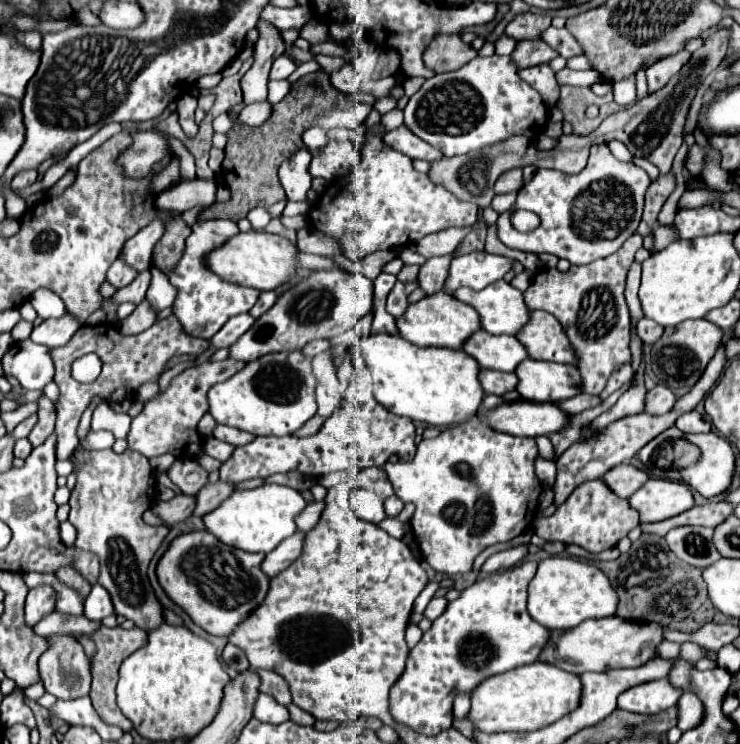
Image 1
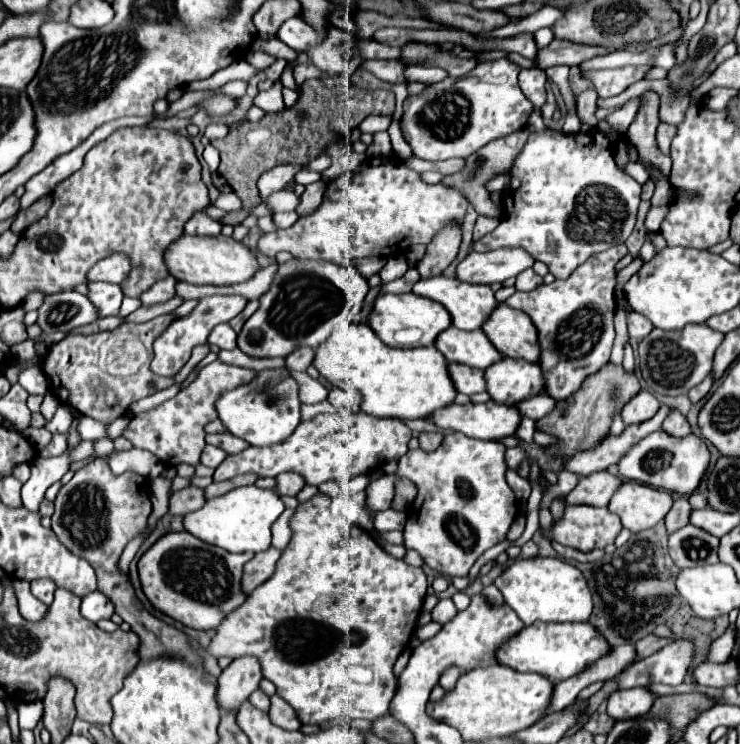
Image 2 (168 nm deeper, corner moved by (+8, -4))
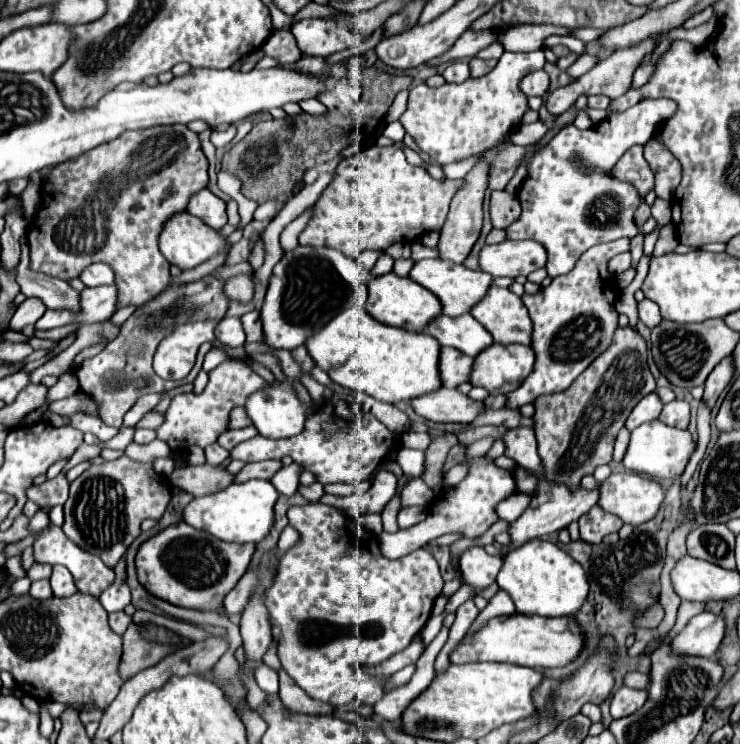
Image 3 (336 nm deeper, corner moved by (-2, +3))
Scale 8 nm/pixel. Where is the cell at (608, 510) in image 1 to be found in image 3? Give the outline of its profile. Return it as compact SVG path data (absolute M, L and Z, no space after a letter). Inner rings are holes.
M592 507L586 515L580 517L580 539L586 543L600 543L608 533L620 531L624 521L618 515L604 511L602 507Z

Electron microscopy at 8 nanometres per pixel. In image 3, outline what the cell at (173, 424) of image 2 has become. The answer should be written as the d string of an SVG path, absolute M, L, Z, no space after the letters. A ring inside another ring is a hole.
M224 361L210 371L210 381L200 395L192 391L192 393L180 393L172 399L168 411L164 413L164 423L156 429L156 437L168 443L168 447L174 453L186 453L194 445L206 447L210 443L216 443L218 435L228 427L230 409L244 405L246 397L252 391L262 389L264 385L268 383L258 373L254 373L246 363Z

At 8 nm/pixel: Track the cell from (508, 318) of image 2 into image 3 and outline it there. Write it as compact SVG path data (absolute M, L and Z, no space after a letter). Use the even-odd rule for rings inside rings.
M492 285L488 295L470 313L492 333L494 343L532 345L532 319L522 299L512 291ZM498 303L504 305L498 309Z

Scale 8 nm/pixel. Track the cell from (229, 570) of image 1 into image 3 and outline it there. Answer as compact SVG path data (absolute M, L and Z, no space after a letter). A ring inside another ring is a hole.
M182 521L166 527L140 545L136 555L136 569L140 583L154 597L186 609L218 611L224 605L228 591L246 573L254 551L254 543L226 543Z

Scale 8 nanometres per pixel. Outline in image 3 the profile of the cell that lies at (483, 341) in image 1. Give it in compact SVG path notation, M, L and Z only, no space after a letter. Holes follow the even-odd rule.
M440 315L426 327L426 333L436 337L440 345L454 347L470 357L476 357L478 351L484 351L494 343L488 329L482 323L476 323L472 315L462 317Z

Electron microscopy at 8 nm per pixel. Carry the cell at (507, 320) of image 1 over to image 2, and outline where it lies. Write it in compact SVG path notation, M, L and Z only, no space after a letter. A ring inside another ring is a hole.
M444 274L430 276L430 278L420 278L414 284L412 292L418 294L418 296L424 296L424 298L430 298L434 302L440 302L450 312L452 326L460 328L460 330L478 330L482 326L482 322L490 316L490 310L498 304L490 286L460 282L458 278L448 278Z

